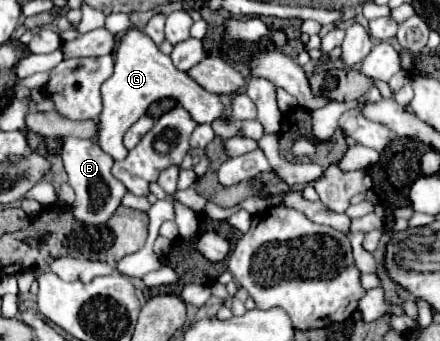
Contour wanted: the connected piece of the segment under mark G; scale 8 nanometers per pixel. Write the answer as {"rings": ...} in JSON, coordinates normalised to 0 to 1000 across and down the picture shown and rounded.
{"rings":[[[291,85],[277,103],[277,114],[259,150],[259,167],[264,167],[259,220],[232,249],[236,320],[218,355],[218,367],[223,367],[218,419],[259,472],[277,472],[291,455],[291,437],[277,419],[282,390],[336,326],[341,302],[364,296],[373,284],[400,290],[418,320],[427,320],[427,331],[436,337],[436,349],[445,361],[477,361],[491,343],[518,343],[495,279],[473,273],[441,232],[432,232],[418,208],[400,202],[391,173],[382,161],[373,161],[355,138],[355,126],[336,103],[327,103],[323,91]]]}

